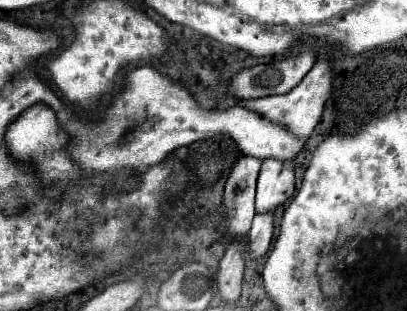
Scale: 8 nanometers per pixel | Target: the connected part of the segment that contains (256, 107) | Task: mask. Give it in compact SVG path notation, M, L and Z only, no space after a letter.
M320 59L316 61L316 65L310 69L310 73L302 79L302 83L298 87L294 87L290 93L284 95L272 95L272 97L262 97L262 99L250 99L250 101L238 101L242 107L258 113L260 117L272 121L272 123L282 123L288 131L292 131L298 139L308 139L316 127L316 123L320 121L322 109L326 99L330 97L330 89L332 89L332 71L330 65Z

